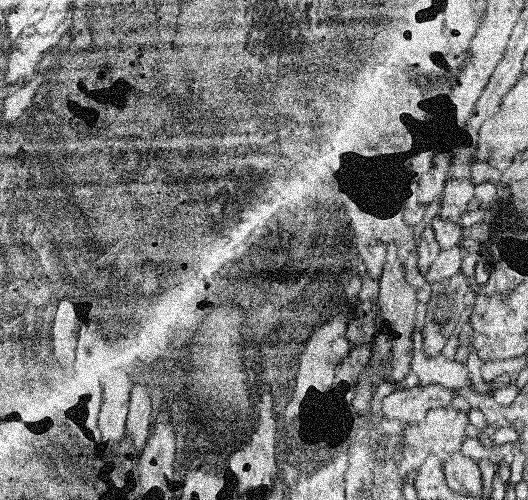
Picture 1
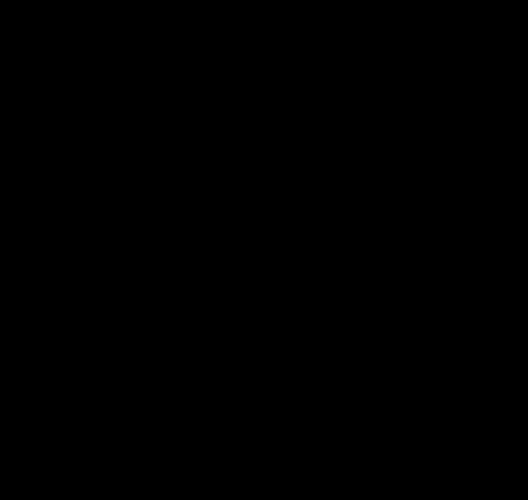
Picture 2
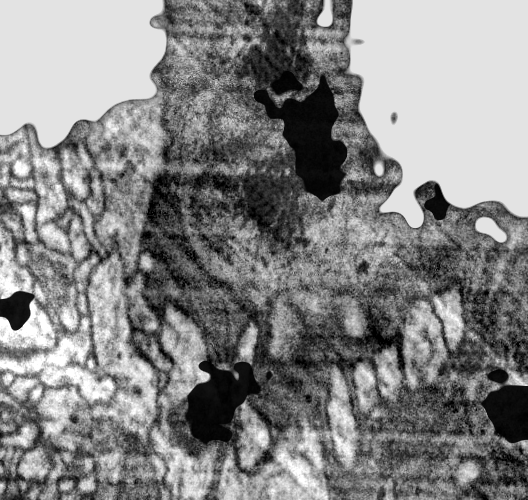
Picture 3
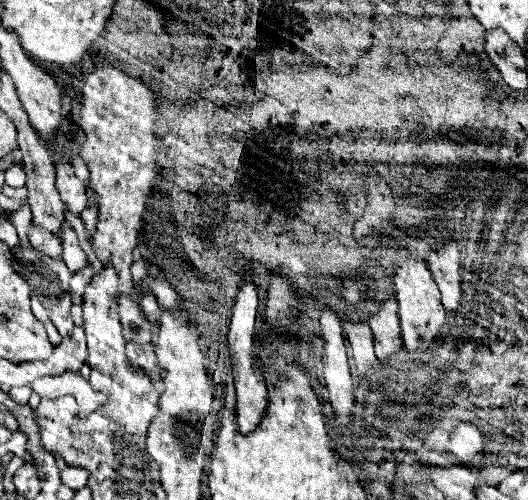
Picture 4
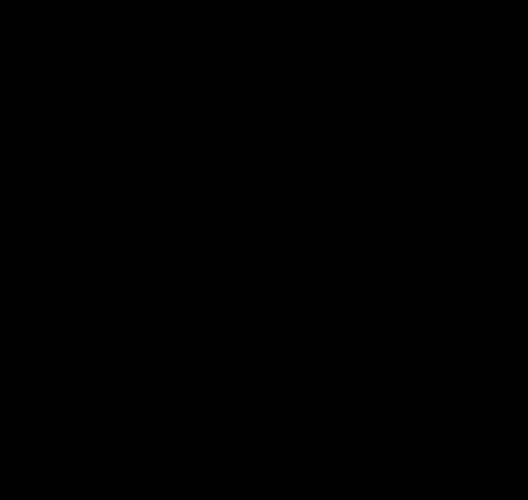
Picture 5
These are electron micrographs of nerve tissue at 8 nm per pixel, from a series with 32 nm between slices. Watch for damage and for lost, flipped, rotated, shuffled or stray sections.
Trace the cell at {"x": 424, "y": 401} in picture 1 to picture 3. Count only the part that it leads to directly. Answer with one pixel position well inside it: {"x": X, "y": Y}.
{"x": 97, "y": 390}

